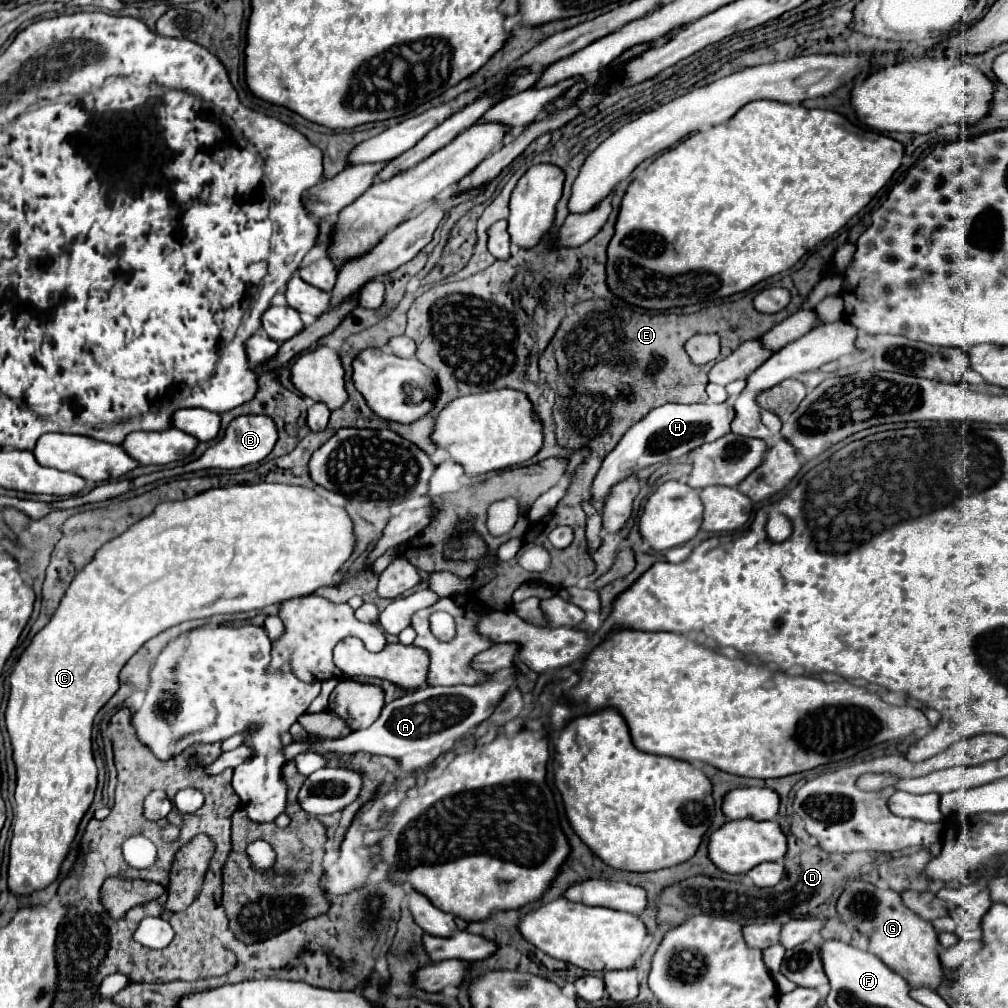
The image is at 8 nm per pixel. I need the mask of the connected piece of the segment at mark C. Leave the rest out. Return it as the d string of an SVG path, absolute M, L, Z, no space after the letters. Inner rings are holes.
M257 483L257 485L233 485L225 489L209 489L205 493L199 493L191 499L179 501L169 501L157 505L157 509L129 527L123 535L117 539L111 539L105 543L97 555L93 557L91 563L87 563L73 583L69 585L65 597L61 599L59 609L51 617L51 621L33 637L31 645L23 651L19 657L15 671L11 675L11 693L9 693L9 703L5 711L5 721L7 721L7 731L11 737L11 747L13 747L13 761L17 767L17 789L15 789L15 801L17 801L17 813L13 819L13 839L9 847L9 891L17 897L21 895L31 895L33 891L41 891L47 885L51 885L59 871L61 863L71 851L71 843L77 835L77 827L87 813L89 805L93 803L95 787L97 787L97 767L93 761L91 753L91 729L93 729L93 719L99 713L99 709L115 695L119 689L119 671L127 663L127 659L151 637L159 635L163 629L179 625L183 621L191 619L205 619L211 615L223 615L223 613L239 613L239 611L263 611L265 607L273 603L281 603L291 597L299 595L311 595L321 587L339 587L345 581L345 573L341 573L341 567L345 561L351 557L355 549L355 531L353 531L353 521L349 513L343 507L331 505L327 499L317 495L313 489L307 487L291 487L291 485L277 485L277 483Z

